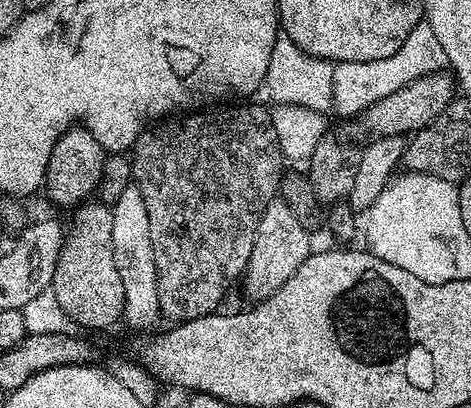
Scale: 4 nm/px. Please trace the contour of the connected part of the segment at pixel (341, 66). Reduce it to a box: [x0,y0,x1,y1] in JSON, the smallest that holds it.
[332,21,447,117]

